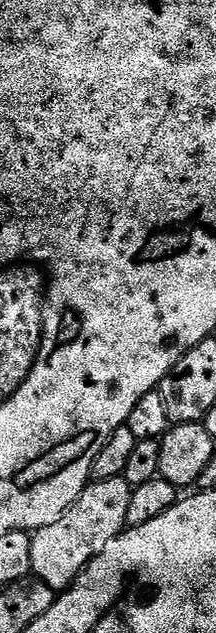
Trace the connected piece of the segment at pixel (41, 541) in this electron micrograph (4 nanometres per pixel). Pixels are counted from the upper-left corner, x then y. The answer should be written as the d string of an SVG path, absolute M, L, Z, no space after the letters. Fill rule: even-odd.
M123 476L92 480L87 484L70 510L66 510L66 514L62 514L54 526L42 526L31 533L32 576L46 582L46 586L53 588L57 594L72 587L88 564L124 531L128 522L131 493L132 487Z

